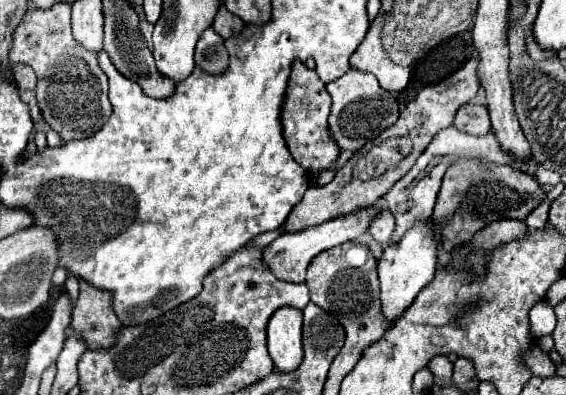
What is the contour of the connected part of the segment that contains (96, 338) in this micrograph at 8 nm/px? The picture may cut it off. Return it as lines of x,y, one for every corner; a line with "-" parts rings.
86,281
80,283
80,295
72,309
72,329
88,343
88,349
108,349
114,343
116,331
122,327
114,309
112,309
112,295
106,289
98,289
88,285

